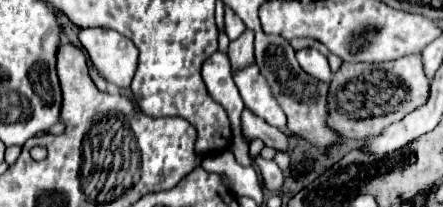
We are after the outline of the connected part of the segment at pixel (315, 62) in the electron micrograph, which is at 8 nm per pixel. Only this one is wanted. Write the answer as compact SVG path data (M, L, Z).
M304 48L304 50L298 50L296 52L296 58L302 66L304 72L308 72L310 76L318 78L318 80L324 80L328 82L332 78L332 70L328 66L328 60L324 54L320 54L318 50L314 48Z

